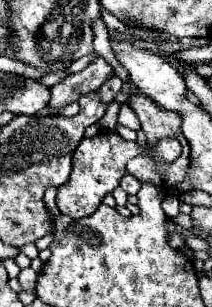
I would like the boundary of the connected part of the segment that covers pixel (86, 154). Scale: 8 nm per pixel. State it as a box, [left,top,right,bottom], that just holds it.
[57,130,179,218]

